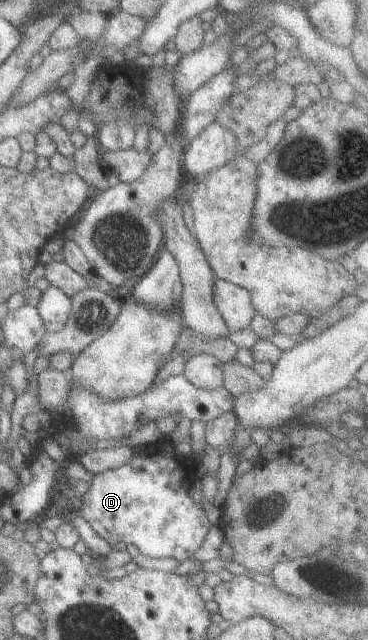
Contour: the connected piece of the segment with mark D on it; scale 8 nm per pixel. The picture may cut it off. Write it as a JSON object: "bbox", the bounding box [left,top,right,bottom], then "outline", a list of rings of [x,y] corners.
{"bbox":[73,448,212,561],"outline":[[[136,448],[134,457],[124,465],[96,473],[90,479],[88,491],[73,503],[73,508],[98,537],[110,543],[110,547],[115,543],[132,544],[144,556],[185,561],[198,549],[212,527],[205,515],[206,507],[203,503],[194,503],[187,493],[189,488],[197,486],[194,471],[197,463],[196,456],[183,457],[176,453],[172,459],[166,459],[160,453],[148,455],[144,448]]]}

